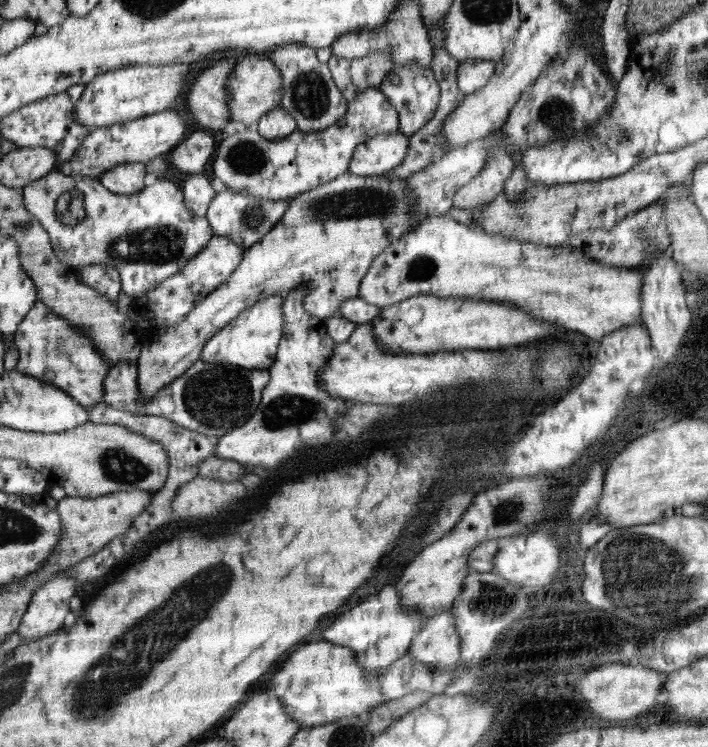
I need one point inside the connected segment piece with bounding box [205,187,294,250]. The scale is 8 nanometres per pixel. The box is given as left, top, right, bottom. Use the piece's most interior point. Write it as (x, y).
(246, 220)

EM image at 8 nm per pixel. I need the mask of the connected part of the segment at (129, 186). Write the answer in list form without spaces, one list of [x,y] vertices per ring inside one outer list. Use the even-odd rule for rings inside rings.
[[[126,162],[126,164],[116,166],[115,169],[106,170],[99,181],[114,194],[132,196],[132,194],[138,194],[140,190],[146,188],[144,185],[146,174],[145,163]]]

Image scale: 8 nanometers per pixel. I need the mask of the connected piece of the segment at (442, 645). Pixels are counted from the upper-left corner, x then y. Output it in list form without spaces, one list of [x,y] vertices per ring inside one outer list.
[[[444,611],[426,620],[419,635],[415,637],[415,640],[412,640],[408,650],[412,658],[416,658],[418,662],[424,662],[426,666],[432,666],[434,670],[453,671],[456,669],[456,662],[461,658],[460,653],[463,646],[451,613]]]

